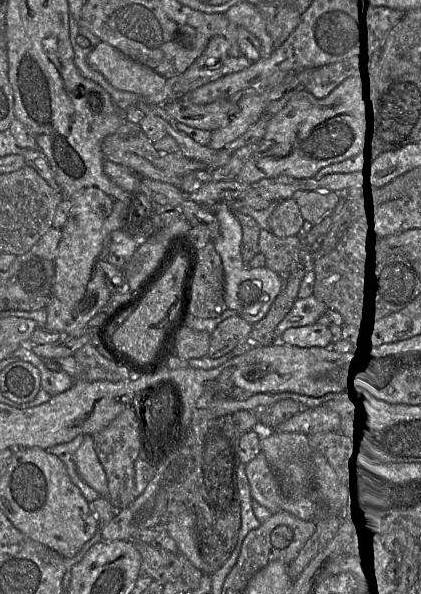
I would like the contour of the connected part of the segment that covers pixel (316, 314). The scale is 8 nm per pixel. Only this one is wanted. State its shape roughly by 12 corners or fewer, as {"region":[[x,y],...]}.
{"region":[[314,272],[301,281],[292,309],[275,330],[313,325],[325,305],[313,295]]}

